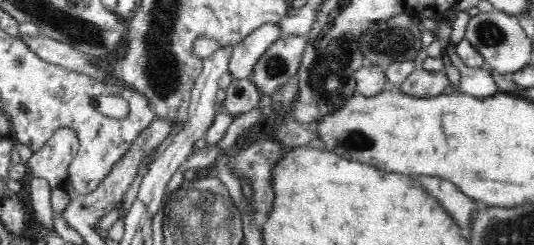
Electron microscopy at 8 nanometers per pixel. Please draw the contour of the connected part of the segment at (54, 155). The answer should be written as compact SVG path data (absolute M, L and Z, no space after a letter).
M59 128L57 133L49 139L45 147L41 151L35 152L29 159L27 167L29 168L28 171L31 171L31 177L43 178L49 182L52 188L57 188L59 183L67 181L67 167L69 167L69 163L77 155L79 147L80 144L75 131Z

